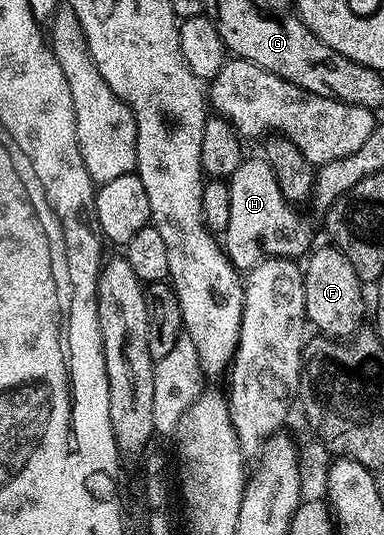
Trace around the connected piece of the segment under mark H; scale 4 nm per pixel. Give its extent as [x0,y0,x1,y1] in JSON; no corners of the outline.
[224,156,311,271]

